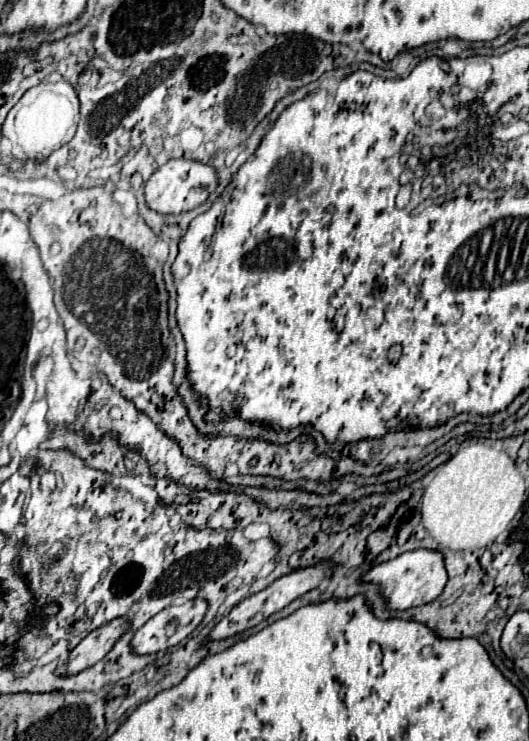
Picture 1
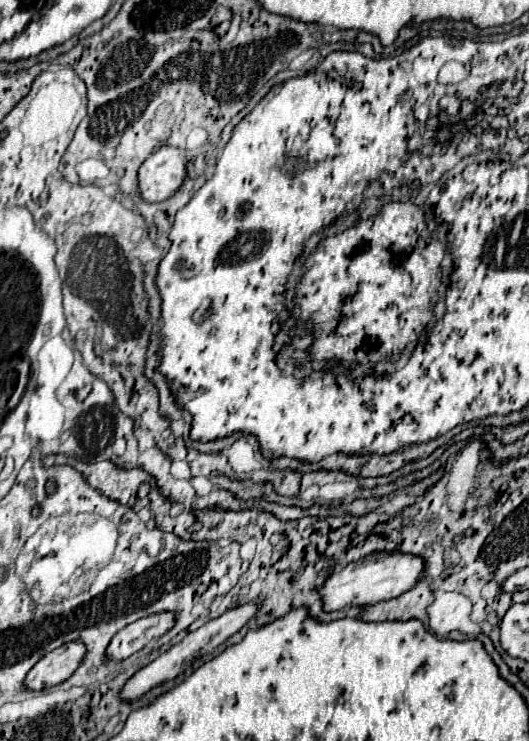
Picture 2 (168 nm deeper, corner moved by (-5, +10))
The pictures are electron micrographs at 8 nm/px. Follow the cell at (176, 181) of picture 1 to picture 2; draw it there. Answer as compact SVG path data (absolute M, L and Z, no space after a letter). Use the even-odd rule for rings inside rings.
M161 146L139 168L139 188L145 202L171 198L187 178L187 162L179 148Z

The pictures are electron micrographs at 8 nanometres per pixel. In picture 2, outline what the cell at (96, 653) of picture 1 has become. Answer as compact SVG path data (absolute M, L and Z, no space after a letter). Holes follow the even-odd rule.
M73 640L45 654L27 674L25 686L31 690L43 690L47 686L55 686L65 682L85 658L87 648L81 640Z

